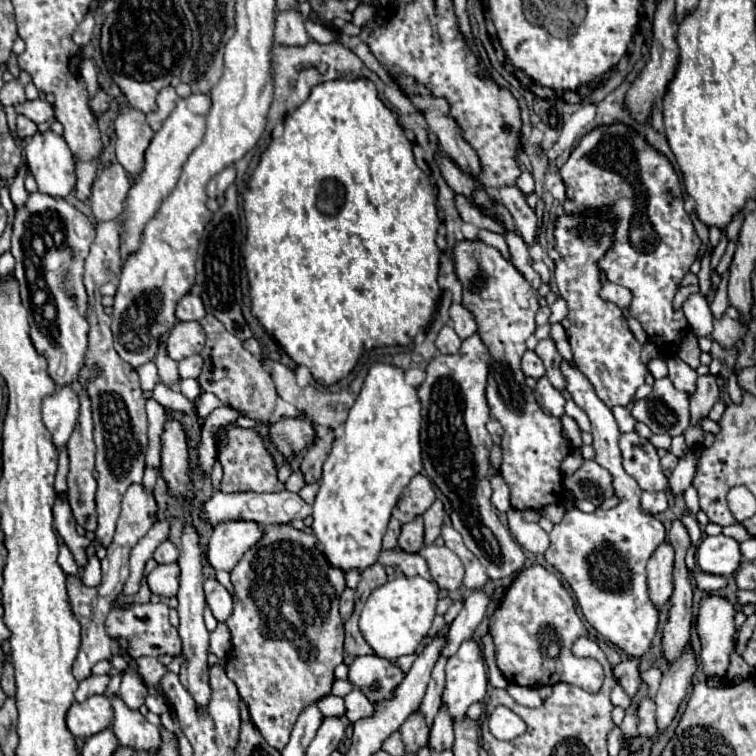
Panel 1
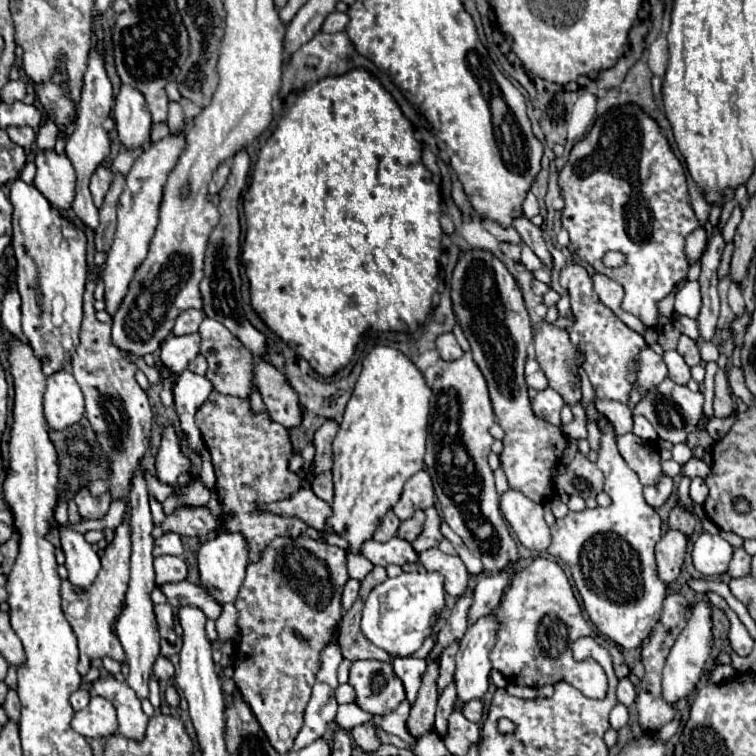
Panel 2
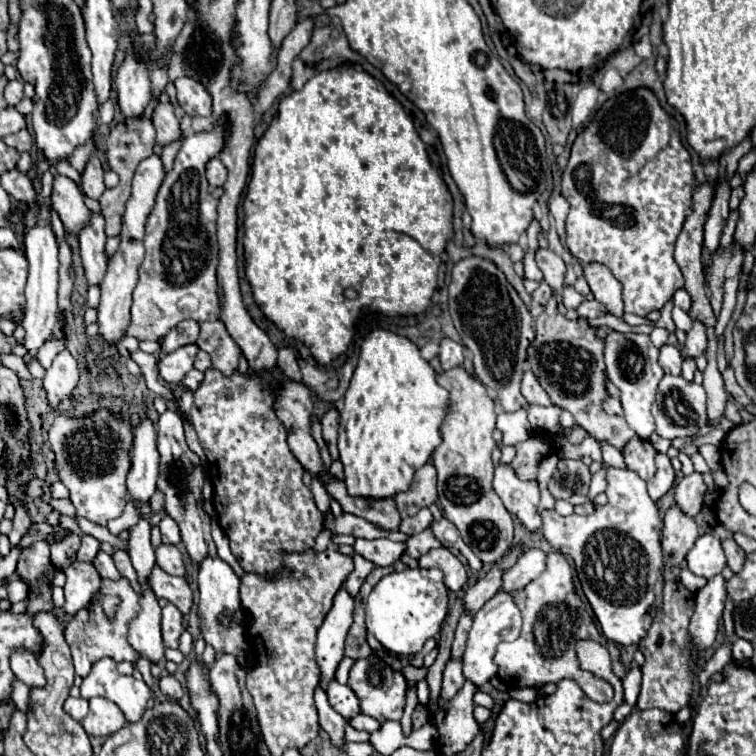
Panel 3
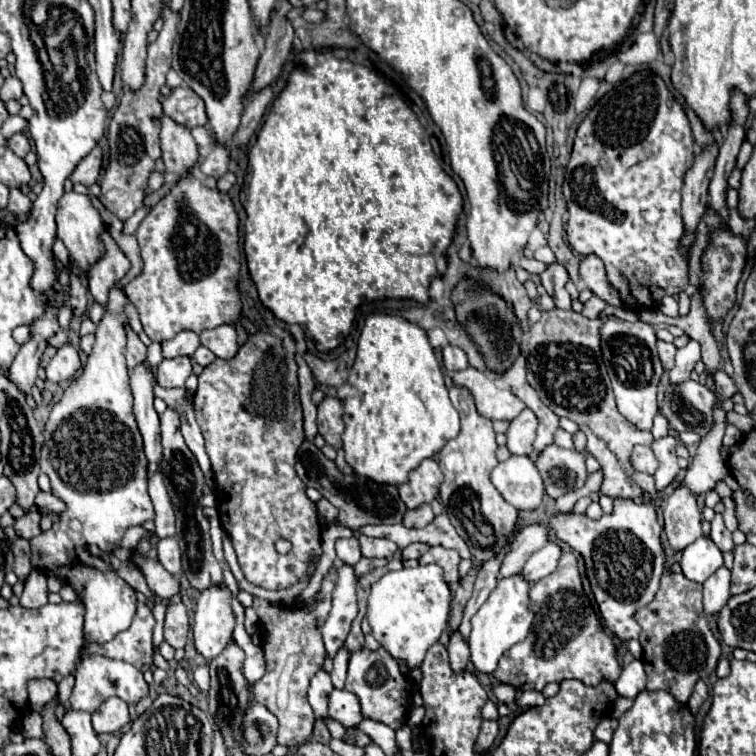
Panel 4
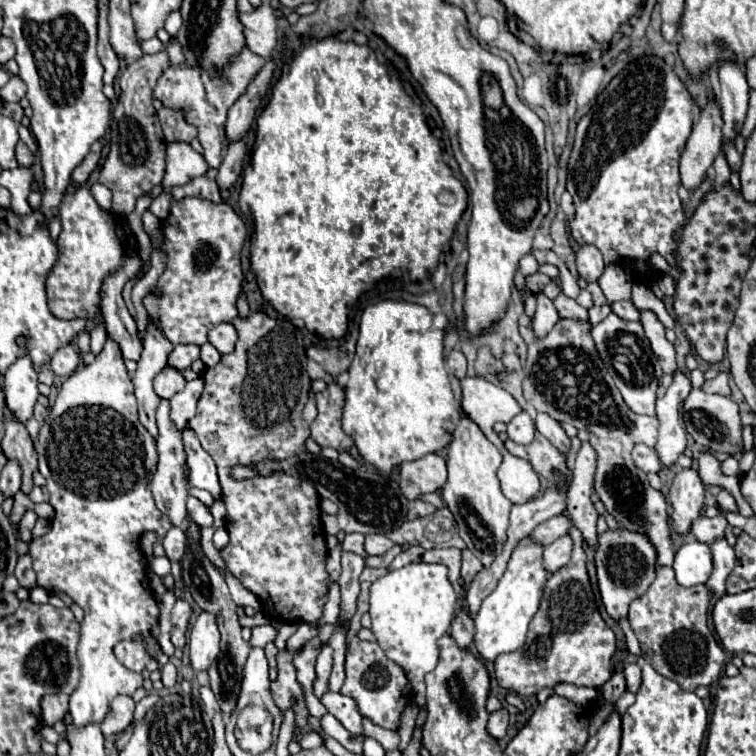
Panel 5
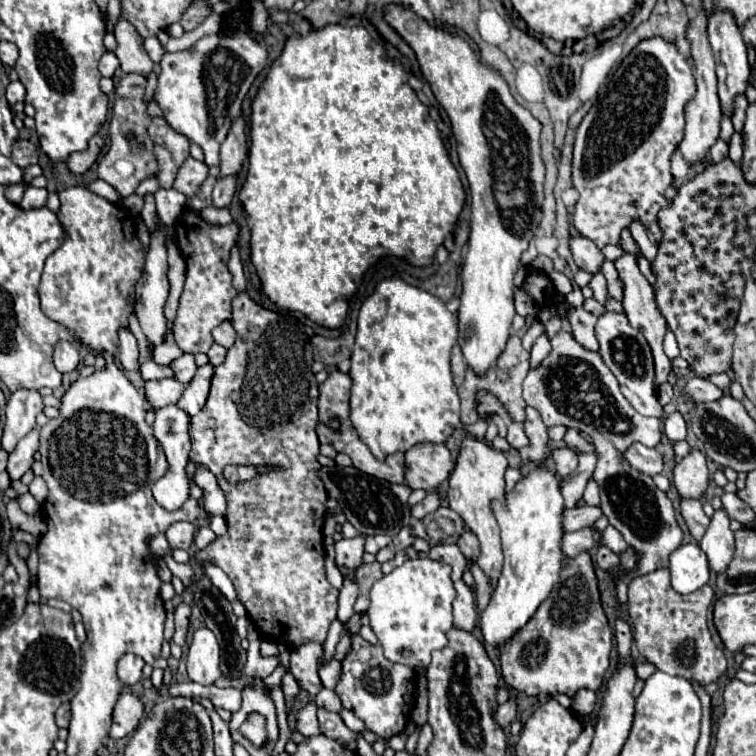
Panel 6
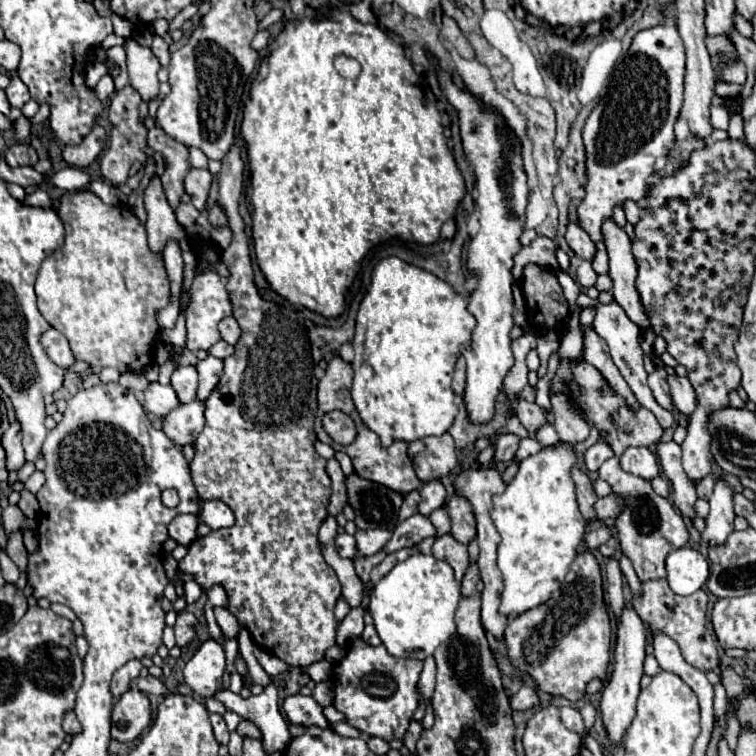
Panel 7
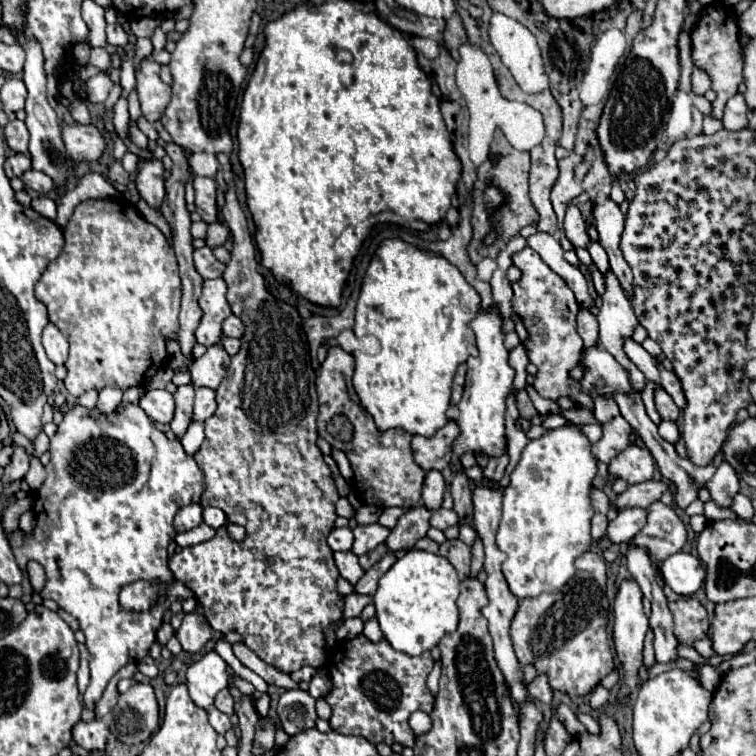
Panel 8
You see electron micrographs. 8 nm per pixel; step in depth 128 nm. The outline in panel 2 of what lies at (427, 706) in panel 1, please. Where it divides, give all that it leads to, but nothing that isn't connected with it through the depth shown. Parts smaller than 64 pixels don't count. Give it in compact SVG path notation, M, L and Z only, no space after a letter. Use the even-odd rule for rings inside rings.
M458 640L452 642L440 656L440 676L438 676L438 692L442 692L442 688L446 688L446 684L452 682L454 678L454 656L458 652Z

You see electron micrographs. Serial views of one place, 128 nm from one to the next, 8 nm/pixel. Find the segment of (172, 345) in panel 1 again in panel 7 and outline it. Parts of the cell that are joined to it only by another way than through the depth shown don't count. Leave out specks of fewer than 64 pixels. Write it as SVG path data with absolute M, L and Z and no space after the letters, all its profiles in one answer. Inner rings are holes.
M152 382L146 390L144 390L144 410L156 418L164 418L168 416L176 406L178 406L178 398L172 386L162 386L158 382Z

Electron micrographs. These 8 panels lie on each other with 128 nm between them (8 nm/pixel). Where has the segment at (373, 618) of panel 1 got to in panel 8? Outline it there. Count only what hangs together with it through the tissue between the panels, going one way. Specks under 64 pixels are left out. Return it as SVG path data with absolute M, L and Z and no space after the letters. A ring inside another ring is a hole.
M410 548L380 576L380 586L374 594L376 618L394 650L418 656L432 650L446 632L454 632L458 626L458 594L460 578L450 560L440 554Z

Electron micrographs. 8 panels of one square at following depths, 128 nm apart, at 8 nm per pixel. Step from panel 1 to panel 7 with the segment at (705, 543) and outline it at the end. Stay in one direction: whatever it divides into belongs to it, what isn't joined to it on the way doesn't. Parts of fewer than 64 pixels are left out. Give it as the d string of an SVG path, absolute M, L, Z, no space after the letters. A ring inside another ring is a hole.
M684 546L668 554L666 572L670 588L680 596L688 596L706 584L708 560L690 546Z

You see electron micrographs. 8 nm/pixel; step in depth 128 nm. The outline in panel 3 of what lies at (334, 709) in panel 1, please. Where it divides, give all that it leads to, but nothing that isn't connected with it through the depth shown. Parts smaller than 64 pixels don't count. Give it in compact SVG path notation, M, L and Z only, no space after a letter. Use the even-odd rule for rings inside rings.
M358 714L358 716L354 716L354 720L350 720L350 724L356 728L356 730L366 730L366 732L376 732L378 728L380 728L380 724L378 724L378 720L374 720L374 718L370 718L370 716L366 716L366 714Z

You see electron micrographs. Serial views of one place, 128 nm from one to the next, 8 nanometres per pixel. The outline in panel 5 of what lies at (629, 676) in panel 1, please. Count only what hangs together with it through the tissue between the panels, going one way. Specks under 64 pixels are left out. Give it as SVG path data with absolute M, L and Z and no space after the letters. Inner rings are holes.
M608 530L598 536L598 550L596 550L596 570L598 570L598 586L602 594L602 602L608 614L614 620L620 620L628 614L630 600L642 596L646 588L654 582L656 572L656 552L646 536L626 530Z

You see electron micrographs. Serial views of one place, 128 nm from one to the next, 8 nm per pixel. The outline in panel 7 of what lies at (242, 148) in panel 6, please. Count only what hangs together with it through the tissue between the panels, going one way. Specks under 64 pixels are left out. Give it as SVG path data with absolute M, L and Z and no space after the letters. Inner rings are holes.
M232 146L222 160L222 170L218 174L218 204L228 218L228 228L232 230L232 244L224 250L222 262L230 270L226 290L234 306L234 318L242 328L242 336L236 342L234 356L224 360L224 374L218 388L206 400L206 426L194 442L196 454L190 462L200 498L224 502L234 512L236 524L232 528L212 530L208 536L194 540L188 554L178 562L178 572L192 576L202 590L210 590L220 584L228 594L228 610L236 616L238 624L250 632L258 648L290 666L310 666L312 662L322 660L324 652L336 644L338 622L334 618L334 604L342 594L336 572L326 564L318 544L318 530L328 516L328 500L332 494L326 460L314 450L318 378L314 376L310 342L302 322L282 316L280 308L260 298L254 288L248 236L244 232L244 220L238 212L242 170L244 162L240 158L240 148Z

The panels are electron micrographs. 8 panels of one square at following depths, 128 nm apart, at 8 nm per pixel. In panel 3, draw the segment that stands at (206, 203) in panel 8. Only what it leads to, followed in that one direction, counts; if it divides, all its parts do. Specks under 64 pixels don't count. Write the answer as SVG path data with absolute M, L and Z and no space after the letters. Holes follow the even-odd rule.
M160 102L160 104L154 108L152 122L154 122L154 128L156 128L156 144L158 144L158 146L166 146L166 144L182 138L180 120L176 118L172 104Z

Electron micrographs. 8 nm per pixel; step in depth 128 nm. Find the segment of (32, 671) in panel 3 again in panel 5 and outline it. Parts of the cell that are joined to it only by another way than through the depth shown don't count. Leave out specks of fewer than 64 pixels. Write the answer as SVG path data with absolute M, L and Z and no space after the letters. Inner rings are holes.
M54 694L54 696L44 696L42 700L42 716L48 726L64 720L68 712L68 696L66 694Z

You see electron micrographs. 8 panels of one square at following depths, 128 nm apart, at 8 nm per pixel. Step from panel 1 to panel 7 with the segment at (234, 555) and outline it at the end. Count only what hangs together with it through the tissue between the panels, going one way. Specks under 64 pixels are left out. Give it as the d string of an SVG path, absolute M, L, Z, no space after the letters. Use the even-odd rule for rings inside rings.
M208 640L184 666L184 682L196 696L206 700L220 690L224 668L224 648L218 642Z

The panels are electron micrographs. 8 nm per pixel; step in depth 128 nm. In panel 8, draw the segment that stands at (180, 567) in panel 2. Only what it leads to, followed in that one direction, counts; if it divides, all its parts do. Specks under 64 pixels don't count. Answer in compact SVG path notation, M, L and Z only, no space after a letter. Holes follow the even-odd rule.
M190 504L180 508L180 512L174 518L174 528L176 532L186 532L196 528L202 522L202 506L200 504Z

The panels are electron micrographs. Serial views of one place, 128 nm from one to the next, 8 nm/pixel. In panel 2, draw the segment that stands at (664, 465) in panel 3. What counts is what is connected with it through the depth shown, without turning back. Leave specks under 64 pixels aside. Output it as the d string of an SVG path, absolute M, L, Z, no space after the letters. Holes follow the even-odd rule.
M662 474L662 478L660 478L658 484L644 488L644 498L646 498L646 502L648 502L652 508L660 508L660 506L668 500L668 496L670 496L670 492L672 492L672 486L674 486L674 480L672 480L670 476Z

